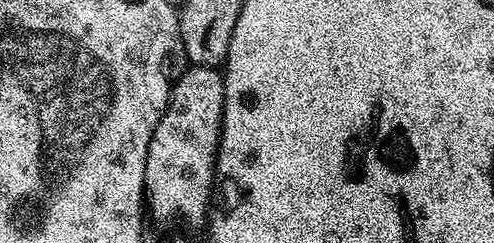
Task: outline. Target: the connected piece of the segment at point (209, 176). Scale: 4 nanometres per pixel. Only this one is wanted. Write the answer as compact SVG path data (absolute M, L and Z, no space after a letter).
M188 65L171 87L171 99L149 144L143 192L145 206L159 222L202 227L212 209L211 189L217 186L215 157L223 127L223 75L214 66Z

